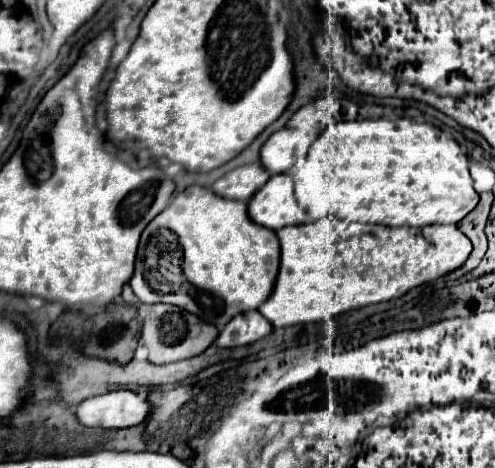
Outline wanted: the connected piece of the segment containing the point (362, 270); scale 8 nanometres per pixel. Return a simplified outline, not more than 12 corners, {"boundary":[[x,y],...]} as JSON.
{"boundary":[[457,226],[281,228],[259,312],[285,328],[461,268]]}

